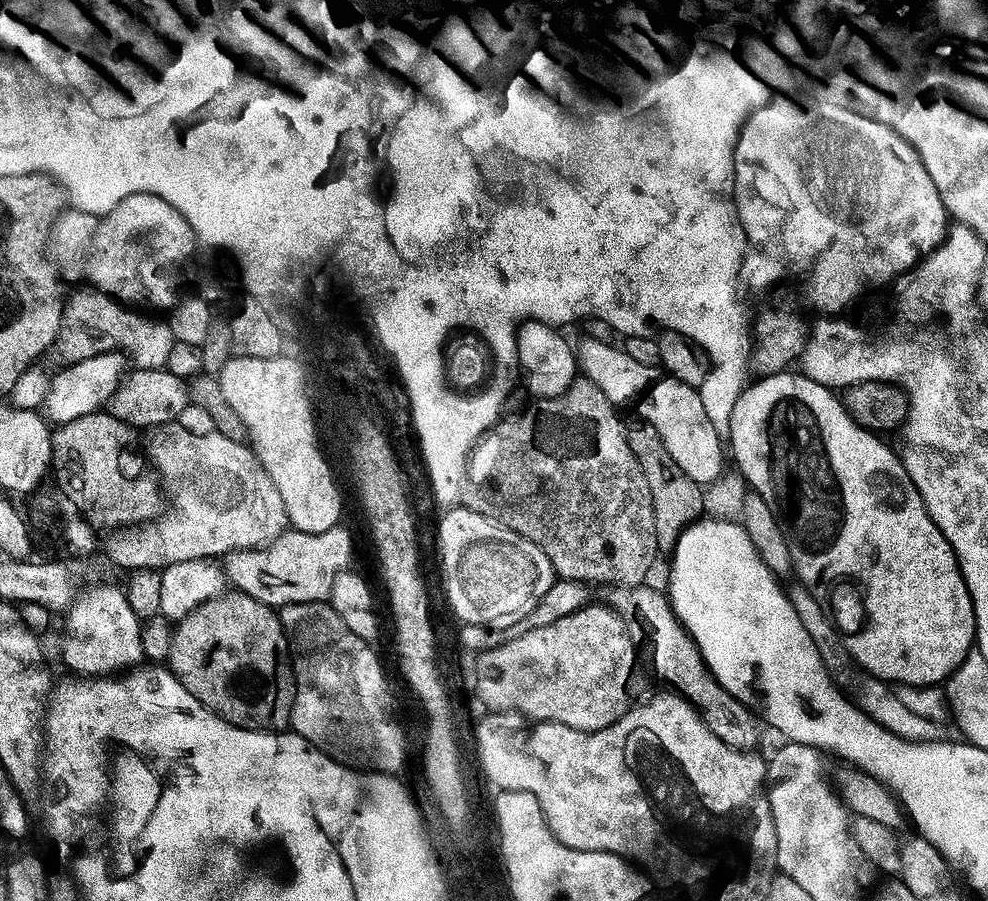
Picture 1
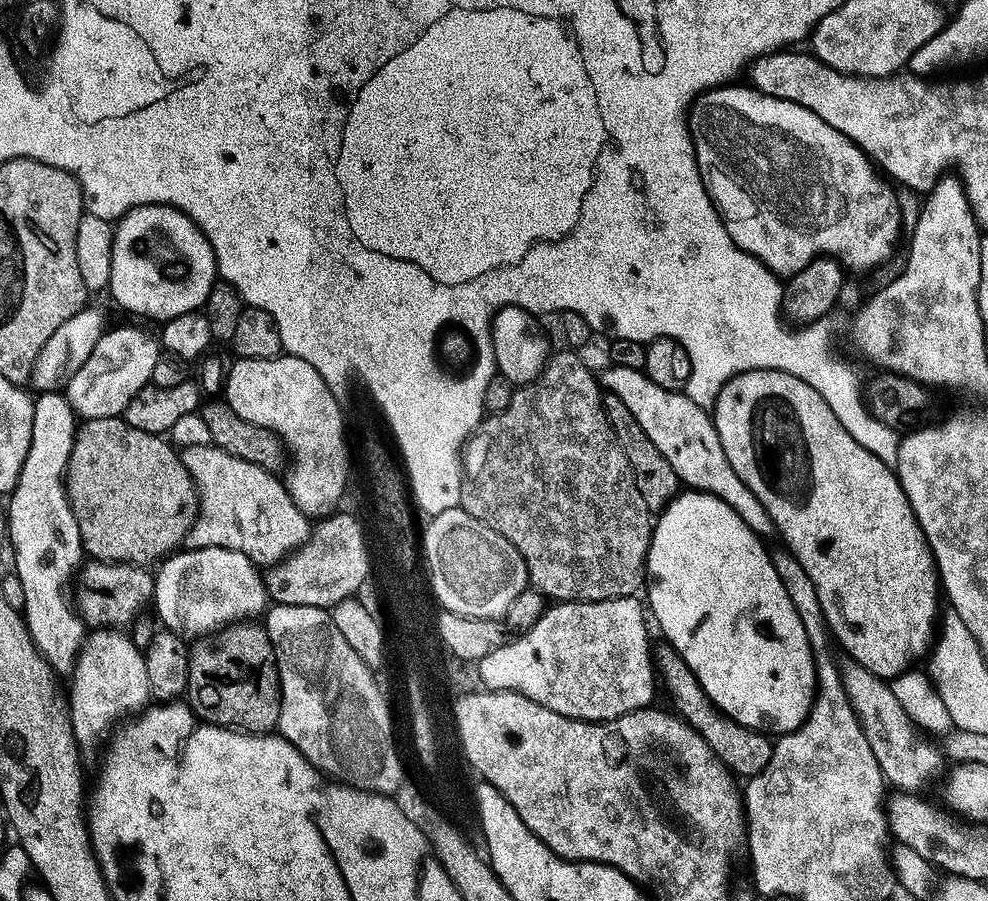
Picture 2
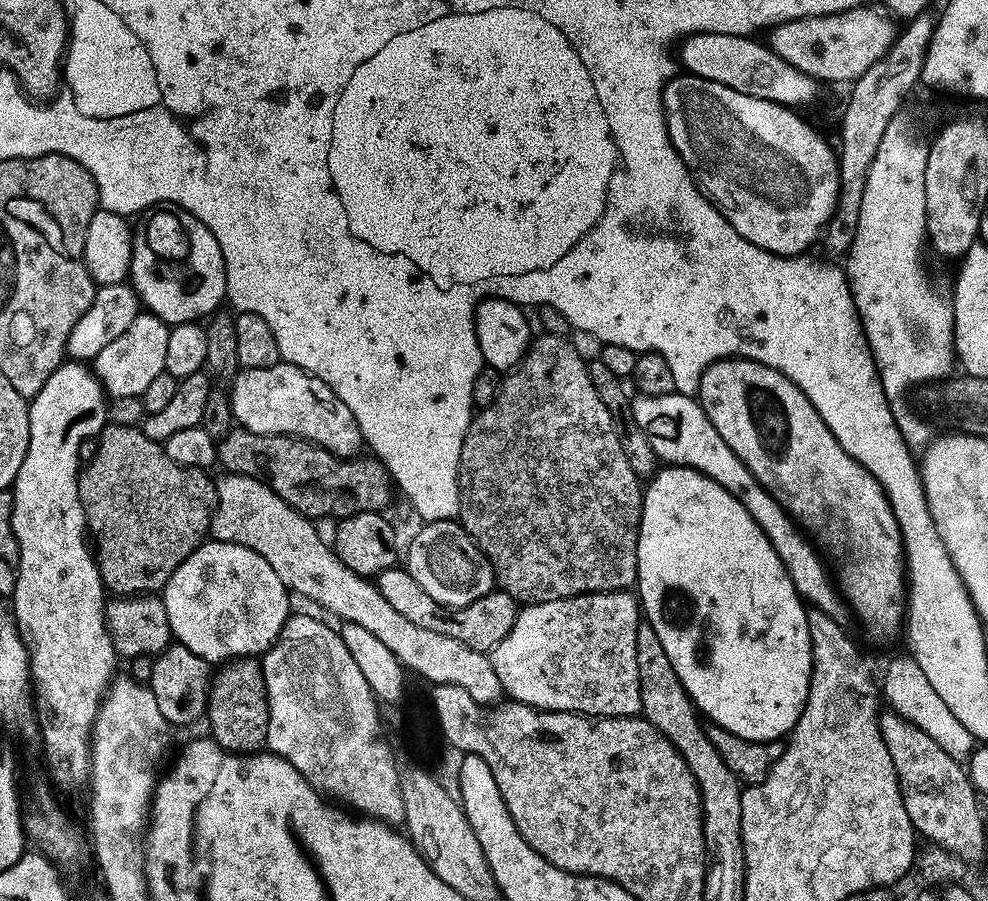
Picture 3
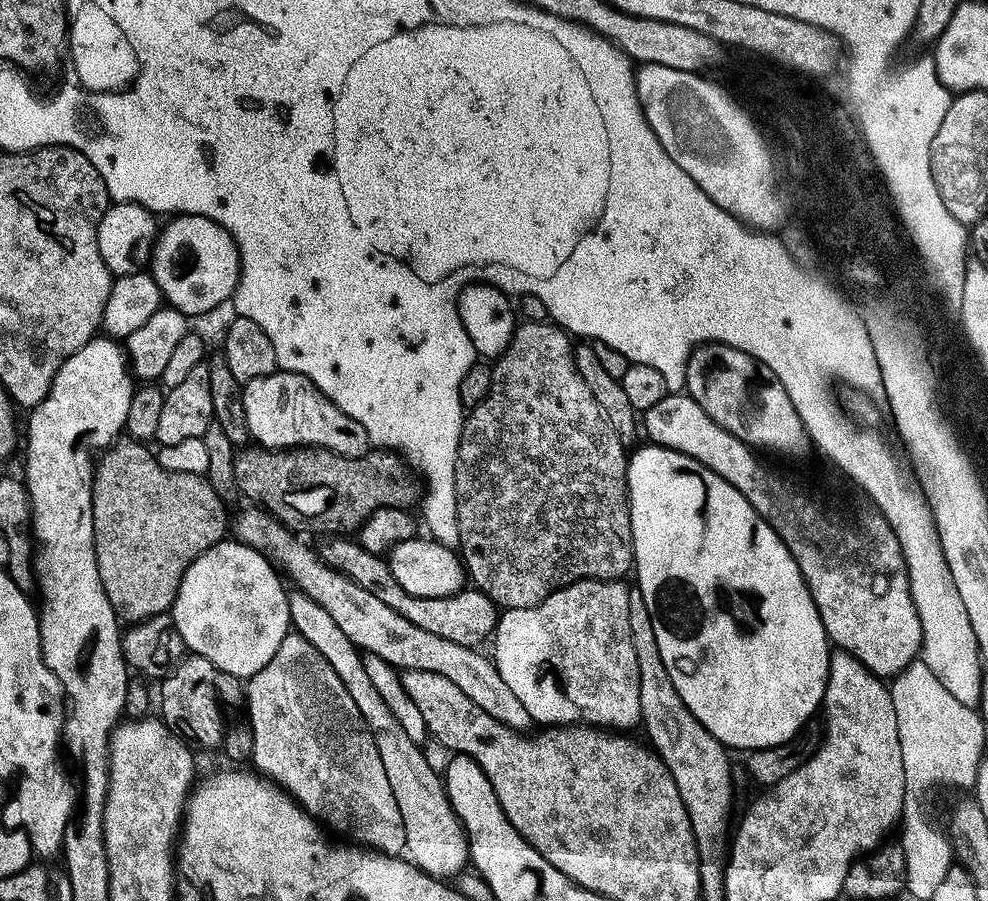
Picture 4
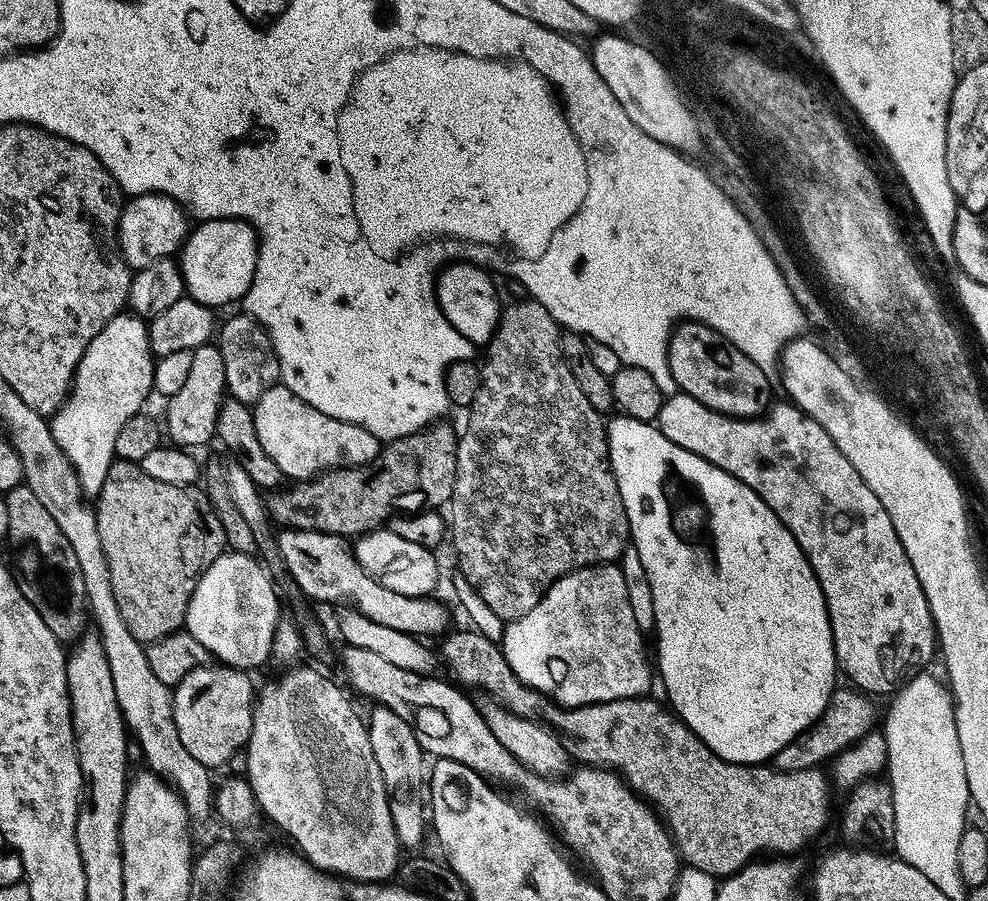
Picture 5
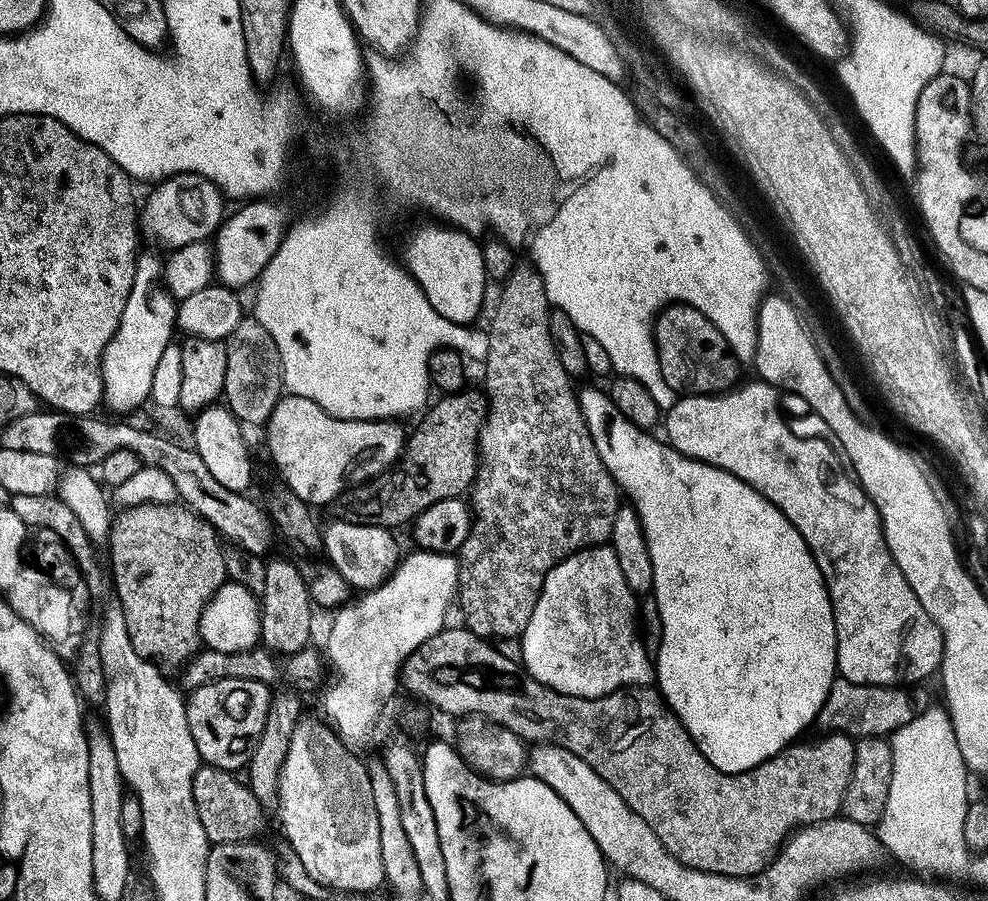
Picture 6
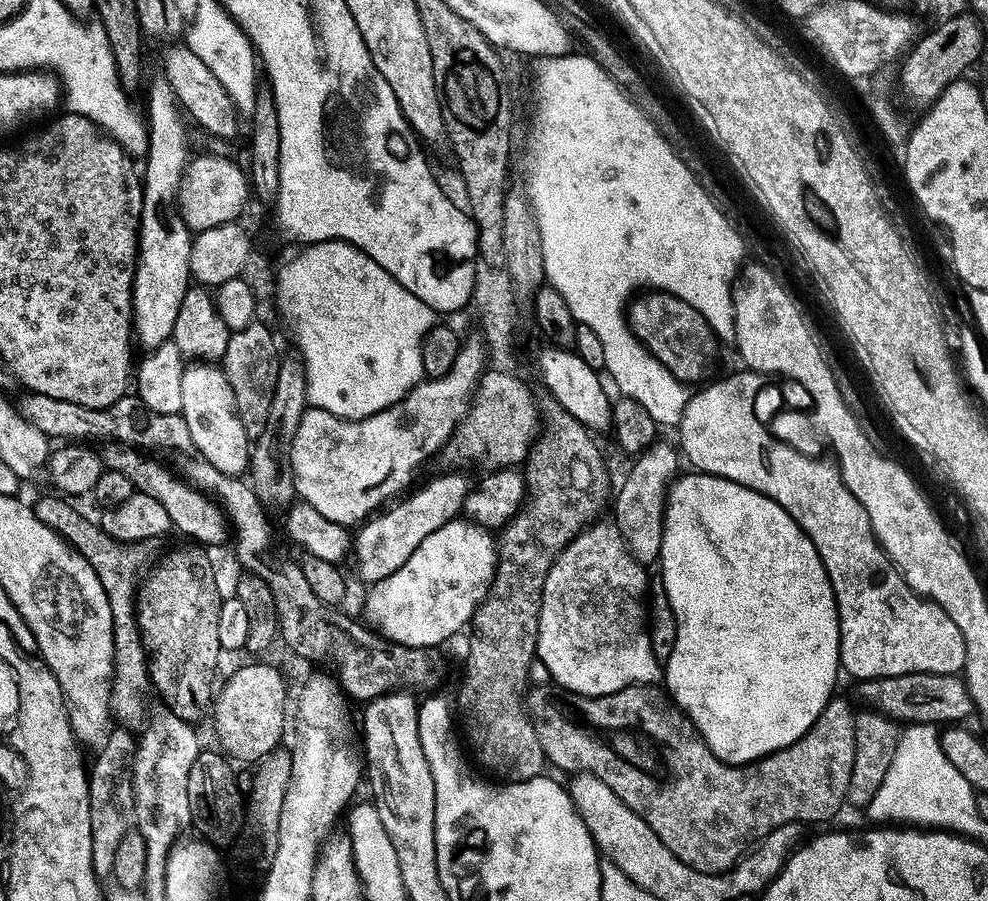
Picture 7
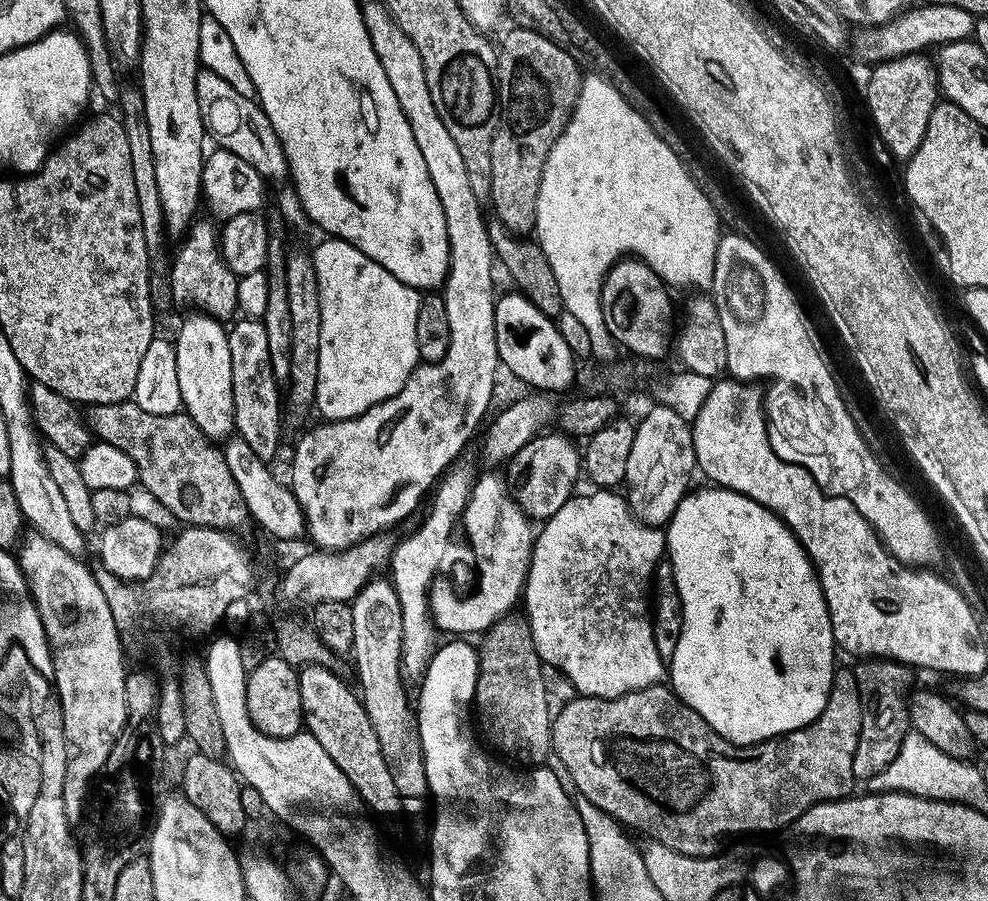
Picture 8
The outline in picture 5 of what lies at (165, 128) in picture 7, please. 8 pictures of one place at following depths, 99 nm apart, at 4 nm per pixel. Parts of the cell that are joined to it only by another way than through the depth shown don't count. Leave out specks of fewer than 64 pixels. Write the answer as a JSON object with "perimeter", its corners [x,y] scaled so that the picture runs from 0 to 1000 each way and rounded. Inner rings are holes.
{"perimeter":[[[122,349],[116,351],[87,384],[87,393],[83,393],[83,402],[79,402],[77,417],[73,422],[73,434],[65,450],[52,463],[51,474],[55,491],[63,499],[63,504],[73,515],[81,536],[81,545],[86,552],[96,553],[103,544],[103,535],[107,535],[107,526],[115,514],[117,501],[115,489],[119,486],[119,477],[128,473],[133,462],[139,461],[150,438],[155,438],[154,416],[158,405],[154,394],[154,385],[150,378],[150,360],[140,351]]]}

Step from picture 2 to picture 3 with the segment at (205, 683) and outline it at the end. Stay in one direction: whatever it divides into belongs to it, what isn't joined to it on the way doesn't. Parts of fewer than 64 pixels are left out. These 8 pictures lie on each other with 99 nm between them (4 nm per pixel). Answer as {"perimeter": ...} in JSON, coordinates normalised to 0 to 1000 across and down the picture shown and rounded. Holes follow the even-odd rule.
{"perimeter":[[[259,730],[233,731],[214,747],[209,800],[214,820],[230,835],[258,837],[271,820],[271,772],[267,768],[267,744]]]}

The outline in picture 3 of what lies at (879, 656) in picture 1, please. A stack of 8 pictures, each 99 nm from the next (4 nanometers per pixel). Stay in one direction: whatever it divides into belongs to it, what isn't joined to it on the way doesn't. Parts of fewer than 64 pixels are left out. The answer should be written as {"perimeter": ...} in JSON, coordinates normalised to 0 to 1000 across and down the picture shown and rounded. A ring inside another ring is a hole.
{"perimeter":[[[738,397],[724,400],[714,411],[709,421],[706,443],[715,464],[723,468],[723,477],[731,482],[731,491],[751,508],[759,526],[767,531],[771,541],[798,567],[799,573],[818,576],[813,578],[813,589],[833,609],[841,629],[850,630],[848,651],[857,674],[866,678],[876,699],[891,710],[905,705],[910,697],[912,700],[917,693],[917,623],[909,575],[888,531],[849,494],[820,442],[816,442],[816,437],[812,437],[796,415],[771,402]]]}

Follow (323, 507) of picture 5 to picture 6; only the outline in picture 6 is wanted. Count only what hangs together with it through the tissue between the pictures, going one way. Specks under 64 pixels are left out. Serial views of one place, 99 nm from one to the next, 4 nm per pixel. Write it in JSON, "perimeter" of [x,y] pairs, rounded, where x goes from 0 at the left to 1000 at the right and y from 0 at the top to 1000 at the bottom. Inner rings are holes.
{"perimeter":[[[471,433],[446,438],[444,443],[424,463],[425,472],[412,483],[404,511],[392,524],[355,543],[354,573],[359,580],[401,588],[404,582],[420,578],[439,557],[469,552],[477,543],[482,534],[486,478],[494,461],[493,438],[486,433]]]}

